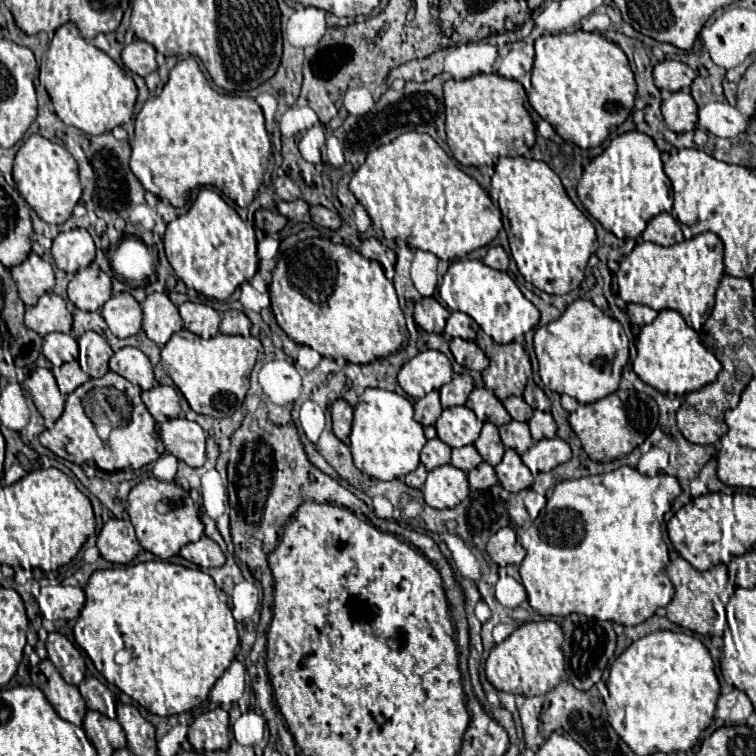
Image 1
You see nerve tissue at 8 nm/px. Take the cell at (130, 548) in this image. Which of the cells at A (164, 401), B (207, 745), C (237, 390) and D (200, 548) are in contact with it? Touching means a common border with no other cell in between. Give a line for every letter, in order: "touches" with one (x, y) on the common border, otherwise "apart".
A: apart
B: apart
C: apart
D: apart

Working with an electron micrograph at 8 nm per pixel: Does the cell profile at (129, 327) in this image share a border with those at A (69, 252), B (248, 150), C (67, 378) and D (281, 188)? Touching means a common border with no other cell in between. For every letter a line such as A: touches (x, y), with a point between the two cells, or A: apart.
A: apart
B: apart
C: apart
D: apart

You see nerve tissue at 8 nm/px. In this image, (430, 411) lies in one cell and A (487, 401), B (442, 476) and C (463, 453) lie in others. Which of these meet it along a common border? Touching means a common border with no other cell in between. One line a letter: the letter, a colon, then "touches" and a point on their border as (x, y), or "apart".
A: apart
B: apart
C: apart

